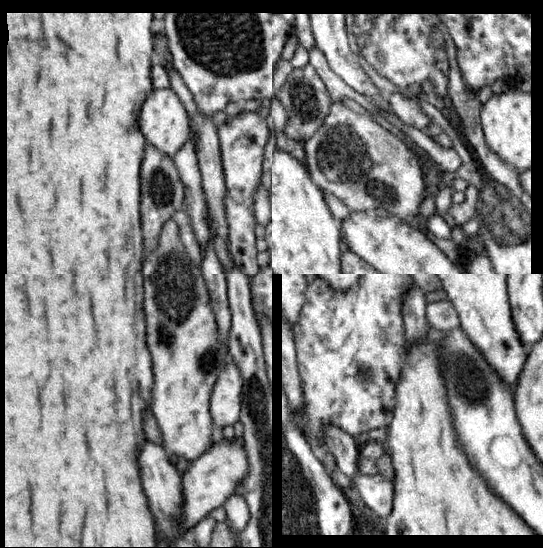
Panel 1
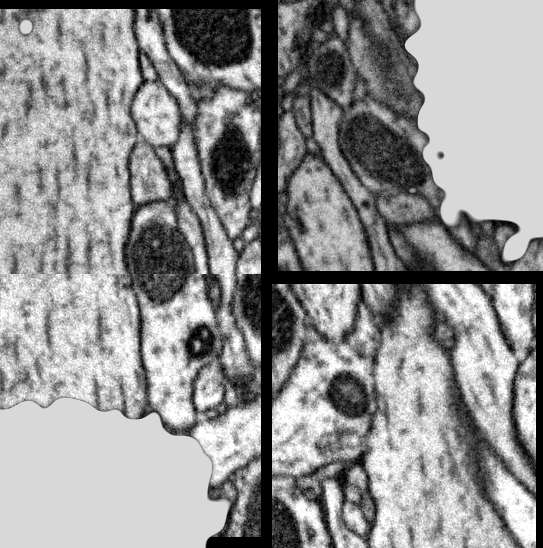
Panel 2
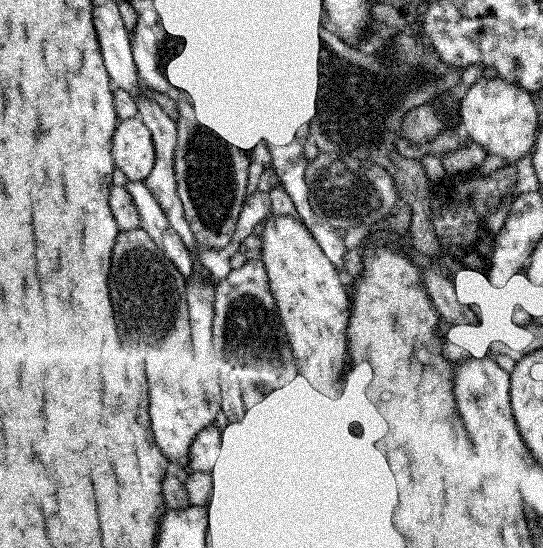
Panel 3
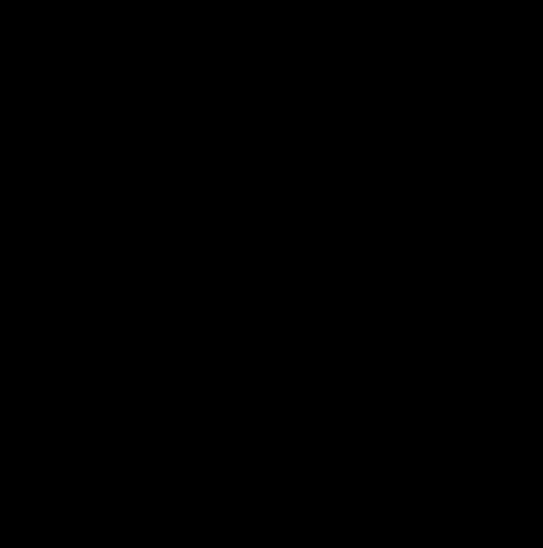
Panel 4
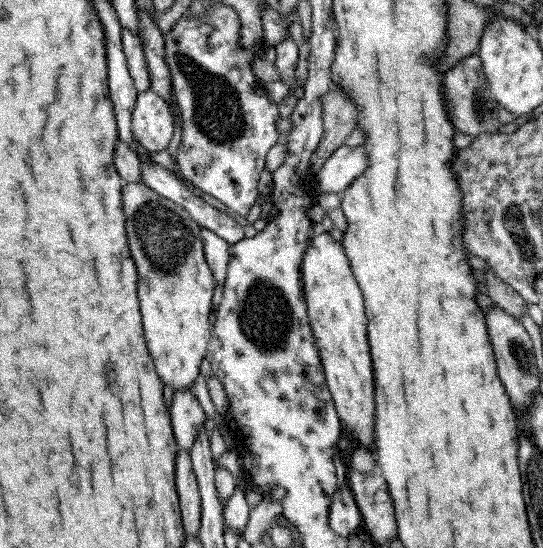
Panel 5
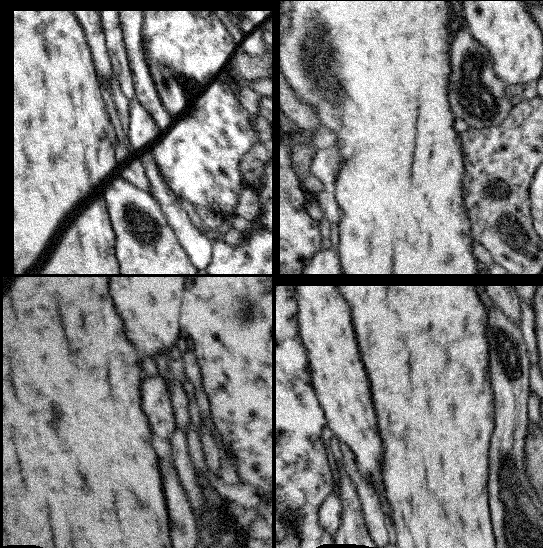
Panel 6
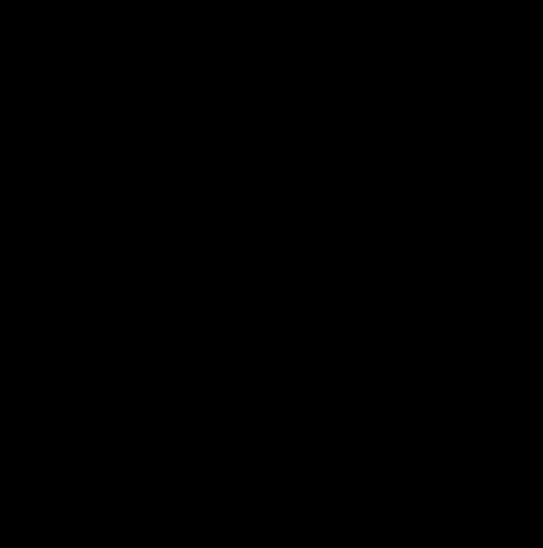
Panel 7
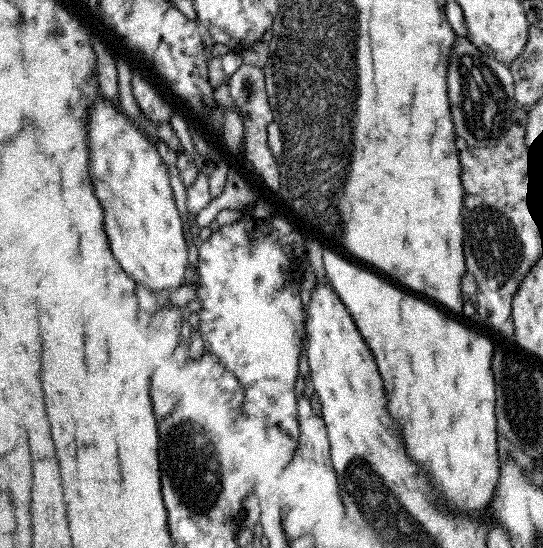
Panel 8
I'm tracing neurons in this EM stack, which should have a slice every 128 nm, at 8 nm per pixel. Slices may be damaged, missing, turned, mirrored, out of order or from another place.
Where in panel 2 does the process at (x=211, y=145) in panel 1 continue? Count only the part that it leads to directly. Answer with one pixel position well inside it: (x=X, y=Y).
(x=152, y=39)

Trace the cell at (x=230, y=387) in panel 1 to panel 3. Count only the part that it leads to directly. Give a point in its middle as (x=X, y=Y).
(x=207, y=454)

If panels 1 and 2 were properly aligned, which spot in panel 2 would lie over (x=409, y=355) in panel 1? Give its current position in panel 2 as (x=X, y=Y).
(x=392, y=376)

